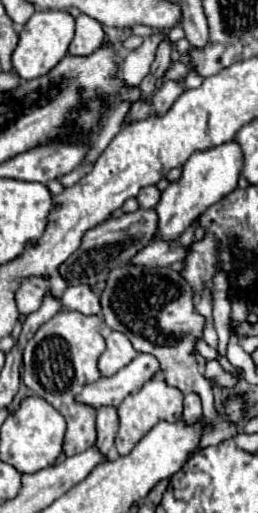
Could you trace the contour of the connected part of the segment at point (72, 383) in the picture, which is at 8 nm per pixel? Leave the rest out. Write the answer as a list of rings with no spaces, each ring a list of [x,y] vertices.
[[[78,311],[56,313],[50,321],[40,325],[36,335],[28,341],[28,345],[24,349],[22,381],[26,383],[26,387],[34,395],[46,399],[66,419],[68,431],[66,431],[66,437],[64,437],[62,451],[68,457],[90,449],[98,439],[98,433],[96,433],[96,427],[94,427],[96,415],[78,415],[76,395],[78,395],[78,391],[82,391],[82,387],[86,383],[100,379],[98,357],[102,355],[102,351],[104,351],[102,317],[100,315],[86,317]]]

